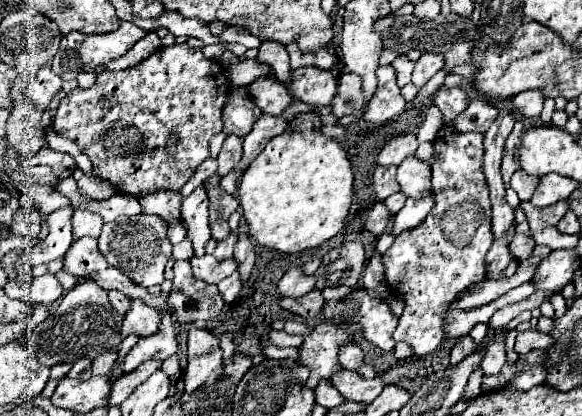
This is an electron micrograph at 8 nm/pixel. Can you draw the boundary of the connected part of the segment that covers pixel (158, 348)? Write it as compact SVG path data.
M158 310L158 312L162 312L162 326L158 328L158 334L152 334L150 338L140 338L136 342L136 346L128 352L128 356L122 364L124 374L132 372L146 360L166 360L168 356L172 356L176 352L178 342L176 342L174 322L168 312L164 312L164 310Z

